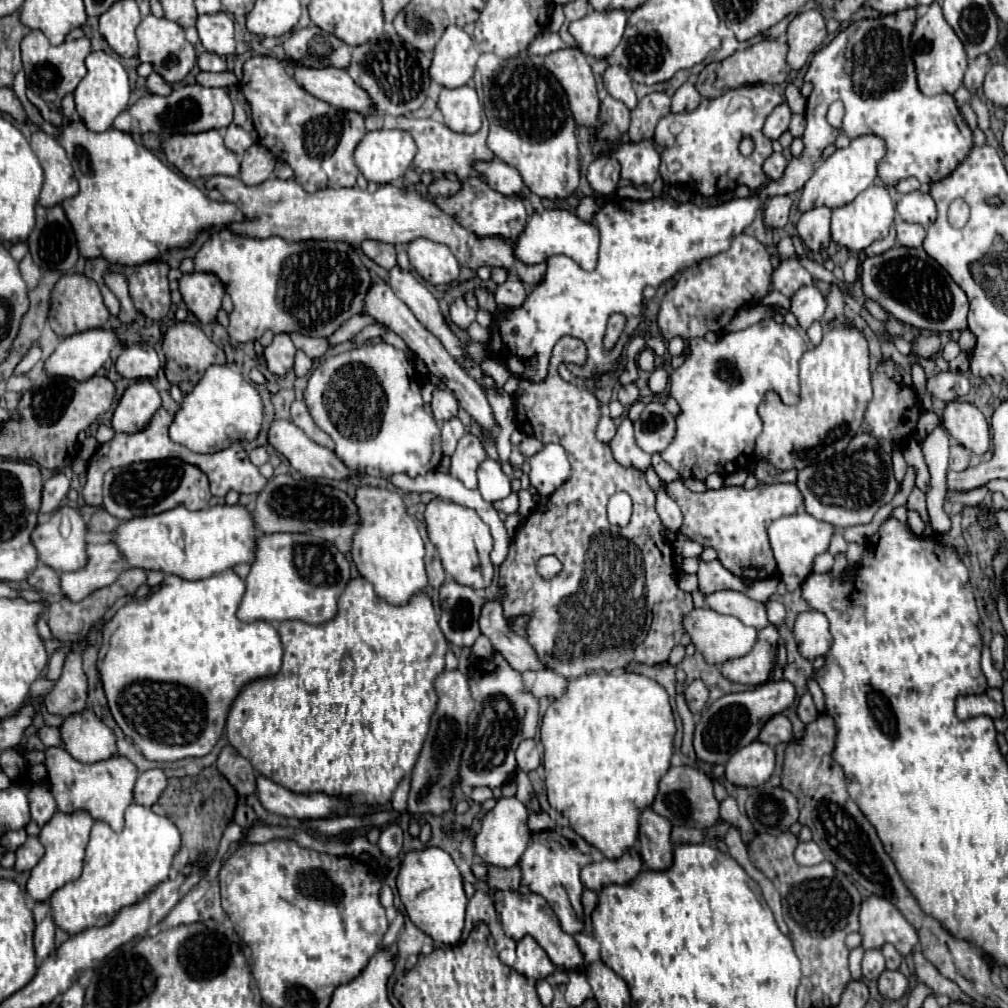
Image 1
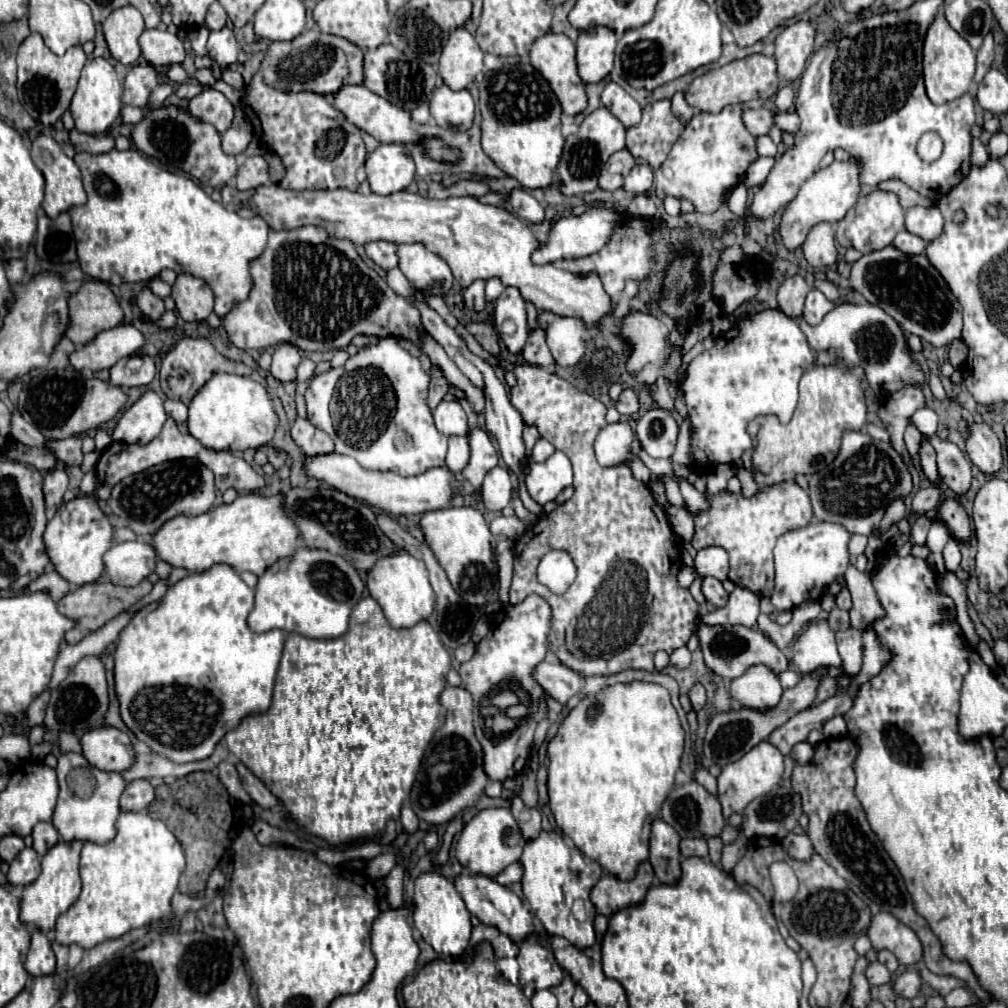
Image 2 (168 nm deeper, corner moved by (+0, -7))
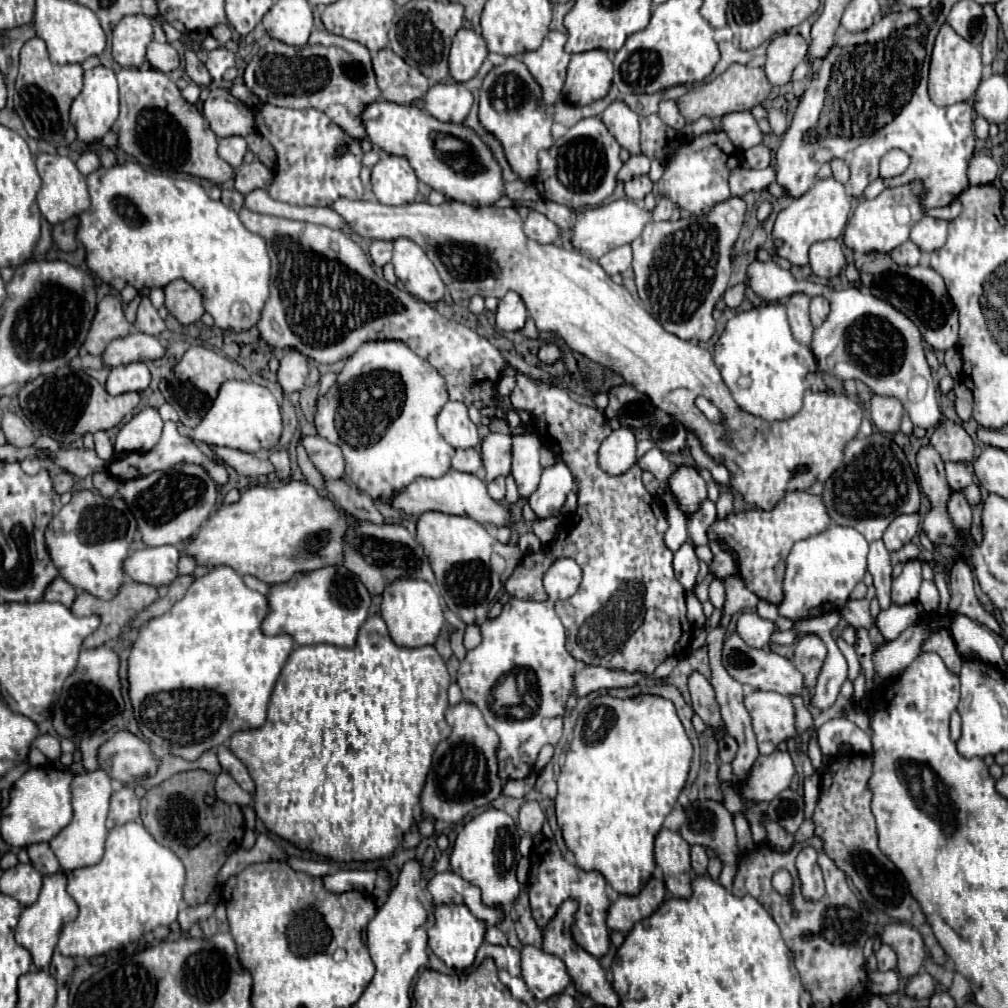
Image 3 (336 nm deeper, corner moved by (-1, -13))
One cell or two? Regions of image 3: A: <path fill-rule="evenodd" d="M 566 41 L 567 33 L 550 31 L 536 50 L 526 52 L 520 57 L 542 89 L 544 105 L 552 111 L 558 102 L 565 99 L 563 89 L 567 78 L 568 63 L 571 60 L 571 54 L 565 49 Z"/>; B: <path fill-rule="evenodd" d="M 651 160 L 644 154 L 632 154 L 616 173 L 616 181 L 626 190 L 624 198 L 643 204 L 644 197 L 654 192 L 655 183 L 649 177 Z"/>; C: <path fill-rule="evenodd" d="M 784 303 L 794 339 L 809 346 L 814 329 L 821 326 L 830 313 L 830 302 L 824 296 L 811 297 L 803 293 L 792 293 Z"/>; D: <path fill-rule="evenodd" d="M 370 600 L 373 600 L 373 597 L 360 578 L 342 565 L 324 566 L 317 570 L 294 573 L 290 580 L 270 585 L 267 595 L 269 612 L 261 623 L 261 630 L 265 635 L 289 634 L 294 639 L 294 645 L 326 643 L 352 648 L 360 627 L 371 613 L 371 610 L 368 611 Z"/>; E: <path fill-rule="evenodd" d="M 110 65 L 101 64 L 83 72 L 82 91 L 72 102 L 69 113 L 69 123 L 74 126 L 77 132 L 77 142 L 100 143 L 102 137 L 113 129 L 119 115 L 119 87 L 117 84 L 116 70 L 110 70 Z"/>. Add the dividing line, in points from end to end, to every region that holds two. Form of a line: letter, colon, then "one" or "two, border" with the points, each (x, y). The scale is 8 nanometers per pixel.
A: one
B: two, border (648, 175), (634, 175), (620, 184)
C: two, border (811, 297), (808, 305), (808, 317), (810, 323), (815, 328)
D: one
E: one

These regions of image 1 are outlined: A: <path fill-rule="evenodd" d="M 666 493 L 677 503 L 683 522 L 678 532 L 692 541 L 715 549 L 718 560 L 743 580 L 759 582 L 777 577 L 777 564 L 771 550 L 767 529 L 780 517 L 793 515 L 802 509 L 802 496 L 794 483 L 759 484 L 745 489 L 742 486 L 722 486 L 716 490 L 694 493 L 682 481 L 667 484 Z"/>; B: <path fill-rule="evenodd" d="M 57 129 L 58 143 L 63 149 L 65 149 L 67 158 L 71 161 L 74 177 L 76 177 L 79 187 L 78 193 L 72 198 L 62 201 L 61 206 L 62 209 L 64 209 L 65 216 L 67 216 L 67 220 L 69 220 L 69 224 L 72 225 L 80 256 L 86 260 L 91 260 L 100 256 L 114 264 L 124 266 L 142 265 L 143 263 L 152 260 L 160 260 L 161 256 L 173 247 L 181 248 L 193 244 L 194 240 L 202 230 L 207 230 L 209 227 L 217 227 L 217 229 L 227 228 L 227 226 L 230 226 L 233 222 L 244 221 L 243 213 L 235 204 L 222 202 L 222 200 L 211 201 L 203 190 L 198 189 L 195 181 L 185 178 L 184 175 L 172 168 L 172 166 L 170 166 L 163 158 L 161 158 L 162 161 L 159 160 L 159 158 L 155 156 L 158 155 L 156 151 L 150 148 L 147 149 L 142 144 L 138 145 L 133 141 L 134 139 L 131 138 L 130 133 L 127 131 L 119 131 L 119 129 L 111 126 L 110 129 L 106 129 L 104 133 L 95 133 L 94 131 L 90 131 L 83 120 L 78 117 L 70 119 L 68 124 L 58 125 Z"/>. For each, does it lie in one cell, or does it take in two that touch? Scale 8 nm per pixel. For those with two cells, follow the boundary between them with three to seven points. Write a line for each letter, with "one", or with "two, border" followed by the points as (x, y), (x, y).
A: one
B: one

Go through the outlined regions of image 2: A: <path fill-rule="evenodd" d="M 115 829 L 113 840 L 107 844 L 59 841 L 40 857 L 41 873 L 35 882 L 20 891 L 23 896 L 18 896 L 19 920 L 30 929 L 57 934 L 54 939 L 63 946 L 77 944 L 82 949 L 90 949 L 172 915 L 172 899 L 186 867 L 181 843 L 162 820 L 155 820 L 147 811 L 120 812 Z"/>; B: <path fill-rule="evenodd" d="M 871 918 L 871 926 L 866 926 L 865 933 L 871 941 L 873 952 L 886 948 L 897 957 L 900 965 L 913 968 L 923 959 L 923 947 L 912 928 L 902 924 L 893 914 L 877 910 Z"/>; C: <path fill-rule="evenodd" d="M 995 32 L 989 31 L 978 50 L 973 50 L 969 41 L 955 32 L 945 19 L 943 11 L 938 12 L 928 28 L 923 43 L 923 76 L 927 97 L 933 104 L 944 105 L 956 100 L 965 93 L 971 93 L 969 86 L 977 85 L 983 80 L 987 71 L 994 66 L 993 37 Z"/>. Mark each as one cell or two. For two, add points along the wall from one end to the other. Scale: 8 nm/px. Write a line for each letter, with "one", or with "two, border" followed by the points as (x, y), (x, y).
A: two, border (83, 843), (78, 860), (81, 885), (79, 895), (72, 905), (56, 919), (53, 932)
B: one
C: two, border (976, 50), (975, 67), (974, 83)

